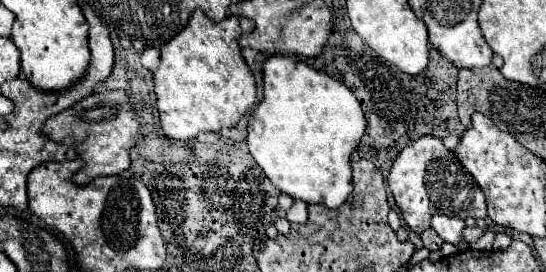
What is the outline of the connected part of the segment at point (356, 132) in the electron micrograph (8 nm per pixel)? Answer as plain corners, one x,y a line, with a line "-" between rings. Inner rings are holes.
271,55
263,63
263,101
249,117
247,147
279,191
335,209
353,191
349,161
365,125
359,101
341,81
293,55

